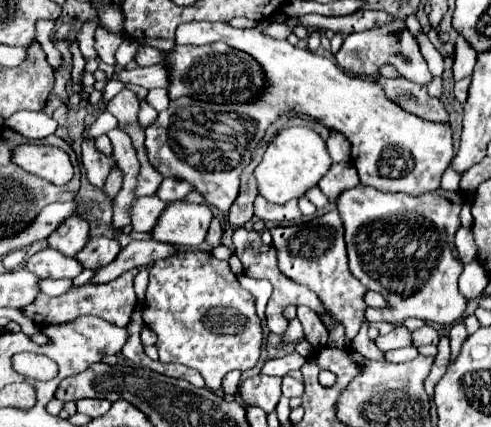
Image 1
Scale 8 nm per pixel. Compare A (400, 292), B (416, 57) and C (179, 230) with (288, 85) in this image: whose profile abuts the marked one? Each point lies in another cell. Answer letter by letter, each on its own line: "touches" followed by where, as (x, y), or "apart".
A: touches (399, 191)
B: touches (352, 73)
C: touches (210, 206)

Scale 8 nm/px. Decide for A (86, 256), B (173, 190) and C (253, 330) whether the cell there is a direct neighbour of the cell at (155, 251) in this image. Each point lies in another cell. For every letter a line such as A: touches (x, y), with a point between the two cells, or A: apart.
A: touches (110, 262)
B: apart
C: touches (161, 258)

